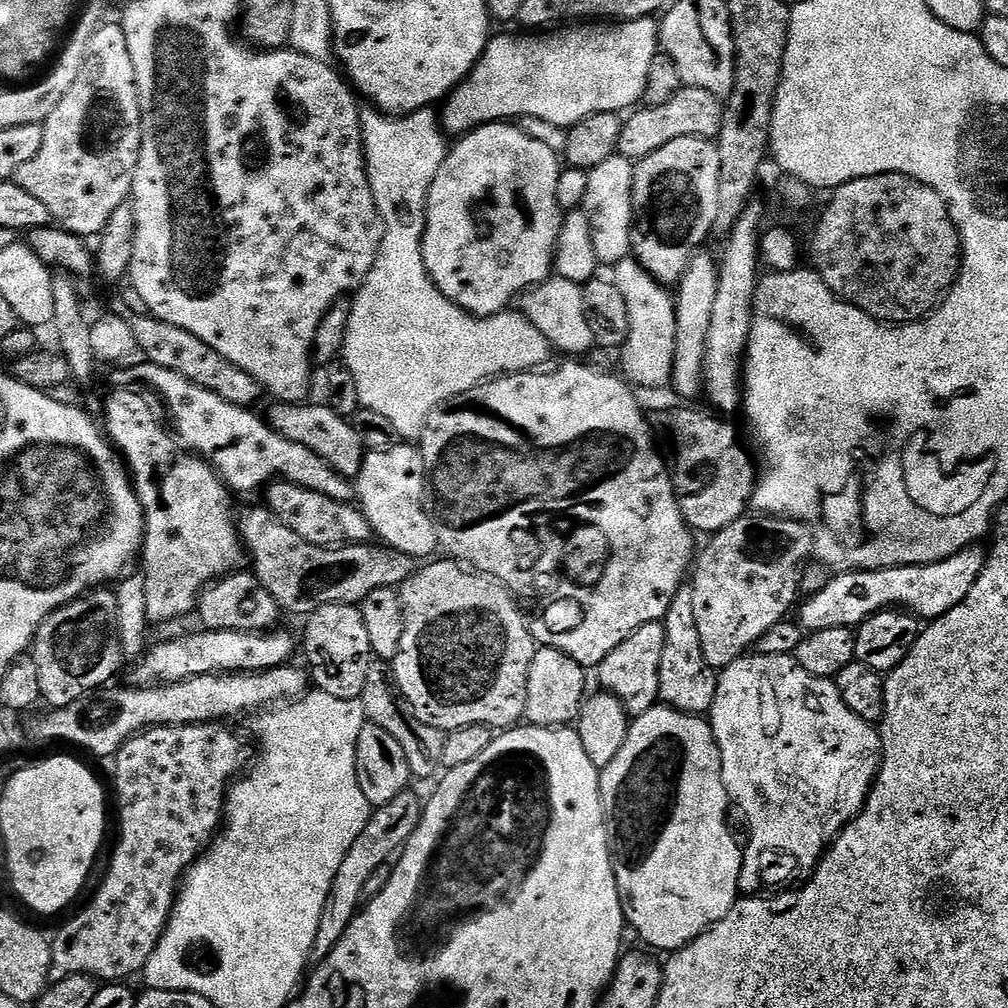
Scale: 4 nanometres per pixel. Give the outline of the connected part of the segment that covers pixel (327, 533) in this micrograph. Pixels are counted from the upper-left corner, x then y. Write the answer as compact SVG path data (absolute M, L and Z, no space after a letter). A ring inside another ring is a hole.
M279 478L273 479L267 485L267 492L268 500L266 500L266 506L274 514L274 518L278 518L278 522L282 522L282 526L286 526L286 530L294 530L294 534L298 534L298 538L306 538L306 542L310 542L314 546L343 548L345 544L366 544L373 539L374 533L370 522L355 503L338 502L334 498L326 498L326 494L318 494L314 490L306 490L302 486L291 484L289 480L281 480Z

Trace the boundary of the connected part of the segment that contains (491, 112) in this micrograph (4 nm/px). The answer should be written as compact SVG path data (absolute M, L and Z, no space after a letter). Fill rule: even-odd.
M653 17L619 22L584 22L579 26L561 28L564 28L561 32L524 34L528 36L493 35L472 73L443 101L444 109L438 112L443 131L449 137L459 138L484 124L512 122L521 116L542 118L542 122L554 122L554 126L569 129L590 114L623 113L624 108L635 109L643 101L650 62L654 62L660 48L660 25Z

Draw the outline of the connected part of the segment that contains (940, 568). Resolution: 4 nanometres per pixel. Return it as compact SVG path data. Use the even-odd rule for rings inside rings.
M980 546L963 548L958 554L942 562L929 564L911 564L879 568L865 572L842 572L833 575L818 590L818 594L807 597L799 605L798 623L805 633L811 634L835 628L859 628L866 618L878 614L887 608L903 608L924 622L937 620L942 614L954 610L974 590L974 582L984 569L985 549Z

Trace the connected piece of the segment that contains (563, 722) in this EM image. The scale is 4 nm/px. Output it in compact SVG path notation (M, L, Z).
M543 646L537 647L534 658L530 662L530 678L526 682L526 710L524 720L533 728L563 728L571 725L579 717L580 708L584 705L584 676L586 670L570 654L562 654L562 650L554 650Z

